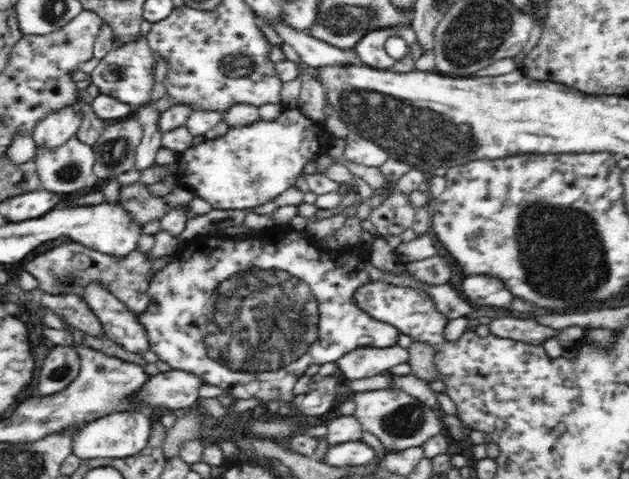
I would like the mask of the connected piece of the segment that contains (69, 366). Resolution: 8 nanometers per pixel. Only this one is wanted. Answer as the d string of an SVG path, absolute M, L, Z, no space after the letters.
M54 345L44 359L38 379L38 393L42 396L62 391L81 372L78 348L73 345Z

